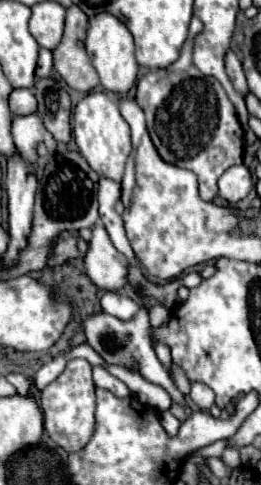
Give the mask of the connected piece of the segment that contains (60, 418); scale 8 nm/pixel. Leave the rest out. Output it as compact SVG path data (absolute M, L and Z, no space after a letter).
M72 359L64 373L46 385L40 393L40 407L44 415L44 429L54 443L64 451L80 451L94 433L94 383L92 383L92 365L86 359Z

